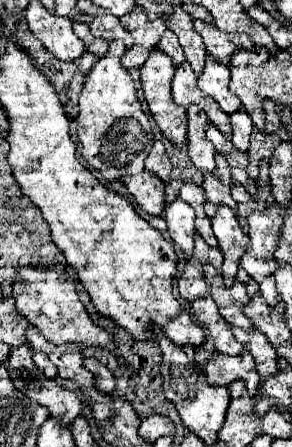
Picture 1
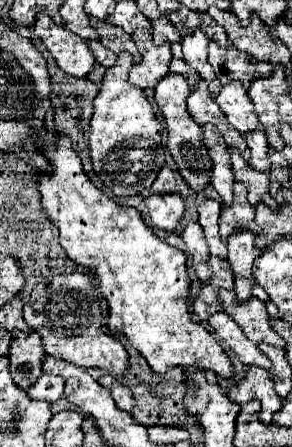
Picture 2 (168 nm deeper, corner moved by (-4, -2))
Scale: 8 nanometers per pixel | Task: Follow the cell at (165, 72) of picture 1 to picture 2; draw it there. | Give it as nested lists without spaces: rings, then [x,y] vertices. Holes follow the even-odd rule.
[[[169,73],[165,75],[165,79],[161,79],[161,83],[157,83],[155,89],[155,103],[167,123],[167,131],[169,131],[169,143],[167,149],[171,153],[171,157],[175,159],[181,177],[189,183],[191,189],[199,191],[205,185],[209,185],[209,171],[211,171],[211,159],[207,157],[207,149],[203,145],[203,135],[197,123],[193,123],[193,117],[189,115],[187,107],[185,107],[185,99],[189,95],[189,85],[185,83],[185,79],[181,79],[181,75],[177,73]]]

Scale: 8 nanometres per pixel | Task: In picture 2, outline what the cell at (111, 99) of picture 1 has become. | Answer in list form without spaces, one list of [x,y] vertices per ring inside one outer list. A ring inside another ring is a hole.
[[[123,51],[121,55],[117,55],[115,65],[105,71],[99,95],[93,101],[93,117],[89,129],[89,151],[93,169],[103,185],[119,197],[127,197],[127,171],[129,195],[139,195],[151,187],[157,171],[165,163],[161,145],[161,123],[157,121],[151,103],[145,99],[145,93],[127,81],[131,65],[131,53]]]

